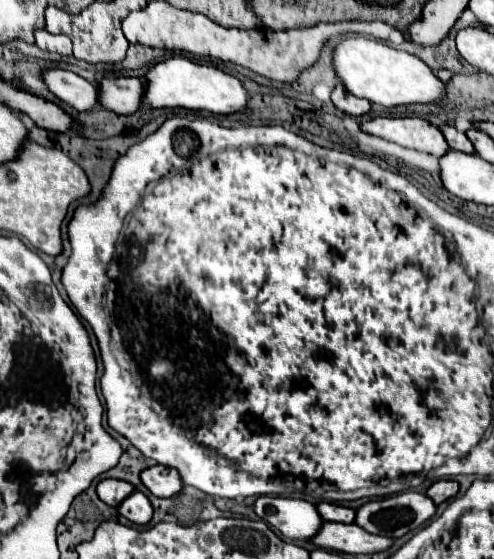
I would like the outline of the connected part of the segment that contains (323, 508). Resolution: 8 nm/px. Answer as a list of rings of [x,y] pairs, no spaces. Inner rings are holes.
[[[329,502],[317,504],[317,512],[321,514],[323,520],[329,520],[329,522],[345,522],[345,524],[351,524],[353,518],[355,518],[355,510],[343,508],[339,504],[329,504]]]

